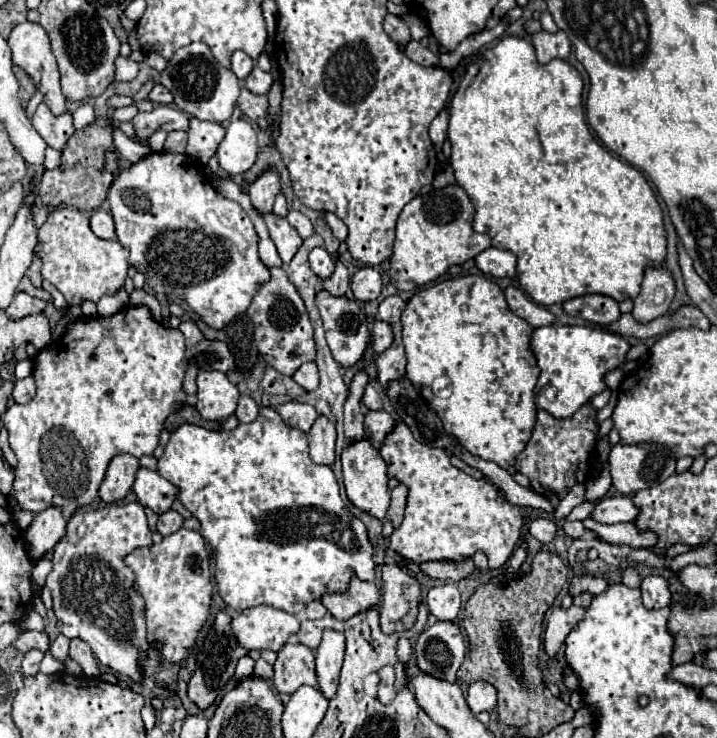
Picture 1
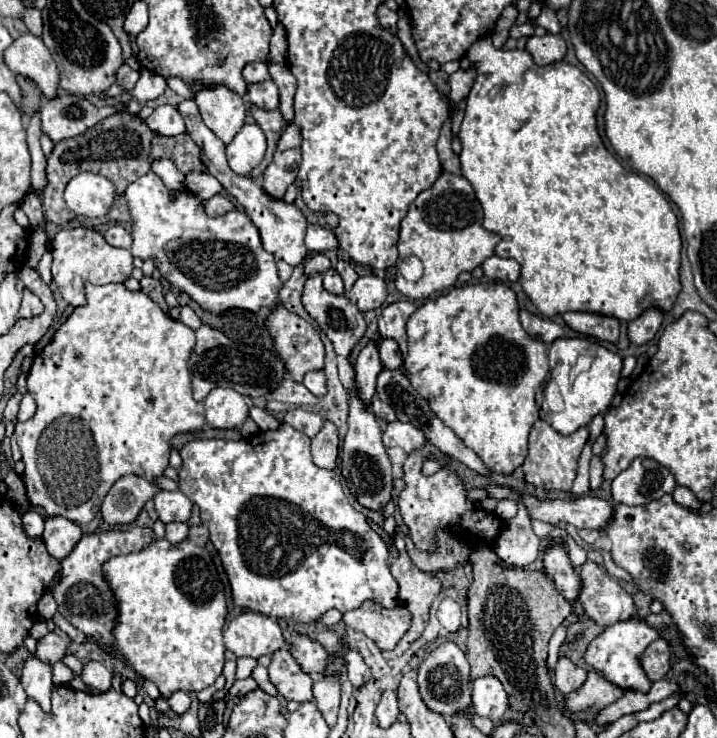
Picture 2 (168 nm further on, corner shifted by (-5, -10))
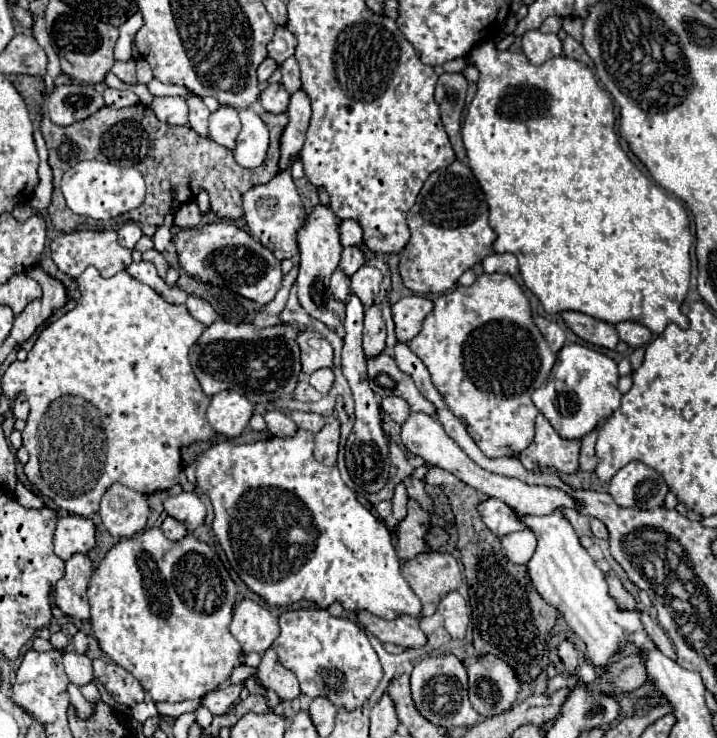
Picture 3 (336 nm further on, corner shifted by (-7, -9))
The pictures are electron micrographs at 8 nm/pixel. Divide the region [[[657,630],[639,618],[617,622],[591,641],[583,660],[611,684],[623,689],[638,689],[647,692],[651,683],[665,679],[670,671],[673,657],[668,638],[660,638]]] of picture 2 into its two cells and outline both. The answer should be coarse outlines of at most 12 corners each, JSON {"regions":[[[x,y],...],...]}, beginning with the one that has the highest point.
{"regions":[[[639,618],[591,641],[583,660],[611,684],[647,692],[640,664],[657,630]],[[658,637],[640,664],[651,683],[665,679],[673,652],[668,638]]]}

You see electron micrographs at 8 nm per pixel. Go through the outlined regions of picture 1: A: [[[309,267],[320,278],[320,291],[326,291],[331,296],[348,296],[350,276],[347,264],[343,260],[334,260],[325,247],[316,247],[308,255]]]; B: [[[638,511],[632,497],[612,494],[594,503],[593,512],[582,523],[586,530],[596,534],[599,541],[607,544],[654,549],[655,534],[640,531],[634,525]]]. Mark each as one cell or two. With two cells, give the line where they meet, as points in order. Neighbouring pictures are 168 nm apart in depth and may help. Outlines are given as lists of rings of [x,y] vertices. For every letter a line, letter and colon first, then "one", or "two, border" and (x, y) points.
A: two, border (335, 260), (332, 274), (320, 281)
B: two, border (589, 517), (609, 524), (633, 522)

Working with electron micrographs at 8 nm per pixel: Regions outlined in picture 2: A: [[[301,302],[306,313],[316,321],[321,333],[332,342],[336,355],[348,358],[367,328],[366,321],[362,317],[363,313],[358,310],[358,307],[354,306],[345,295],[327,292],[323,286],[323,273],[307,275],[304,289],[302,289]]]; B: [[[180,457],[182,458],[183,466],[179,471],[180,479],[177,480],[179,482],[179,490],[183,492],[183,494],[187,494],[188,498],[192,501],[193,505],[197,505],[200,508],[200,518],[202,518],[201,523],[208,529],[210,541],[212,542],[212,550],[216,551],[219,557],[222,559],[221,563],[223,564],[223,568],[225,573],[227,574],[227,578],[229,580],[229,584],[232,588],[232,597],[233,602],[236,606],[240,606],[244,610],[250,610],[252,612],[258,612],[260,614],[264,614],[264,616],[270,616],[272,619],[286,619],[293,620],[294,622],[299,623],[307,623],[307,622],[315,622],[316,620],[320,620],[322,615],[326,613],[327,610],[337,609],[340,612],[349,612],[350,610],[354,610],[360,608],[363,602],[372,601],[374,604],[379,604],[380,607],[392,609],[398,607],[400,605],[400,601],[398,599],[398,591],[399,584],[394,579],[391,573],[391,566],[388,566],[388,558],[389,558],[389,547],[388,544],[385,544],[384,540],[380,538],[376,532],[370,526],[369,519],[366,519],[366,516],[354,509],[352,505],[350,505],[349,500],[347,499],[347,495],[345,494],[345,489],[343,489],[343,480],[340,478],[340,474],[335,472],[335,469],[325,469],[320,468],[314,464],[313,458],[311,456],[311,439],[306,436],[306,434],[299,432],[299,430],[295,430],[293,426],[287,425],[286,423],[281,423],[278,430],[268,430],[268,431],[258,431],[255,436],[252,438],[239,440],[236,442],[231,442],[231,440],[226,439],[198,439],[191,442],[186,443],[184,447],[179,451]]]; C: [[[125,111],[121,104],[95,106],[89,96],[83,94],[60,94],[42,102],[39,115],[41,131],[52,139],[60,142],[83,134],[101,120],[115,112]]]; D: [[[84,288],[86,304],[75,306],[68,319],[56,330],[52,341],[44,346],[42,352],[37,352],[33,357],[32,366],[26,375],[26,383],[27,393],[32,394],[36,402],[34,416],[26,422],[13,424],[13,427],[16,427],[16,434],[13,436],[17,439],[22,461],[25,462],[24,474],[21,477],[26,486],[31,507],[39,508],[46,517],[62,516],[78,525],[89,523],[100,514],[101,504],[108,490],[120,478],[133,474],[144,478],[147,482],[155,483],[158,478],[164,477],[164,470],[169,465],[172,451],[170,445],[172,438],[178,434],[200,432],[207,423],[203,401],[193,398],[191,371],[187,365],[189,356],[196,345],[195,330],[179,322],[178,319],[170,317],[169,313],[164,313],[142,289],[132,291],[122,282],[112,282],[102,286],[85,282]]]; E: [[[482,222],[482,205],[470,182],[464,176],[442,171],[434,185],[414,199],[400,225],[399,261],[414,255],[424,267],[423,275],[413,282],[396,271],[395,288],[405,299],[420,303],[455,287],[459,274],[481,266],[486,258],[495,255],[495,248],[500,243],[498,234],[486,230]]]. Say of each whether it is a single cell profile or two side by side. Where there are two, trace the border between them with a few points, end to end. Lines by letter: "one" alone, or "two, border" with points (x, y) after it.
A: one
B: one
C: one
D: one
E: one

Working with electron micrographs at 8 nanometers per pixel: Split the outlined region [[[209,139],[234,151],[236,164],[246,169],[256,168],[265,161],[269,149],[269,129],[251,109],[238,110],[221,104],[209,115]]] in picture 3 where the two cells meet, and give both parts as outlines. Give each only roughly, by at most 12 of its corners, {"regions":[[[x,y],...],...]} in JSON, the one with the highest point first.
{"regions":[[[221,104],[209,115],[209,139],[230,150],[239,110]],[[251,109],[239,110],[234,159],[246,169],[265,161],[269,129]]]}

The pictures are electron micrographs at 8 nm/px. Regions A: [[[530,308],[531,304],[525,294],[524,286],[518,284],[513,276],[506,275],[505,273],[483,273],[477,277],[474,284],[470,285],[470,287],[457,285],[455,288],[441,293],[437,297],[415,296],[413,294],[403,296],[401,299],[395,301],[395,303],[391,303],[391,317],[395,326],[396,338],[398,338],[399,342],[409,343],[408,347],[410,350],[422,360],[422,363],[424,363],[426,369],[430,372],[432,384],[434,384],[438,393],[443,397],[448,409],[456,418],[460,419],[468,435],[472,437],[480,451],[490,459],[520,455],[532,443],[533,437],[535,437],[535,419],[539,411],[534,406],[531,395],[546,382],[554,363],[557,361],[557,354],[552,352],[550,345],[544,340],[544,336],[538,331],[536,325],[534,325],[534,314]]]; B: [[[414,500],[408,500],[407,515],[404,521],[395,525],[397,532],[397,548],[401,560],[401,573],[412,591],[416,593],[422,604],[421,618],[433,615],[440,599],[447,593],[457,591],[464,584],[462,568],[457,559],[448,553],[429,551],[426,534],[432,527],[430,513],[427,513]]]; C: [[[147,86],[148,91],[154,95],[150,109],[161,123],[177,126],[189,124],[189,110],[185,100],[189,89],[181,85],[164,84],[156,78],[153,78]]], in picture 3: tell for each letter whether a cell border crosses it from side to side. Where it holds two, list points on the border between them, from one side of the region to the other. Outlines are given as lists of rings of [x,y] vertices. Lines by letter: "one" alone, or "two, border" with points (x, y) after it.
A: two, border (433, 297), (430, 312), (423, 319), (420, 330), (409, 342)
B: two, border (429, 551), (421, 552), (402, 561)
C: two, border (154, 96), (179, 95), (184, 98)

